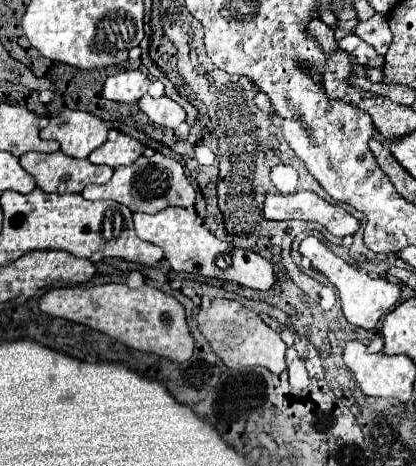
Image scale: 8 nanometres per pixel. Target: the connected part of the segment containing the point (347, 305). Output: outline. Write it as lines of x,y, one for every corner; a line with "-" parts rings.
306,236
300,242
300,254
312,260
312,266
322,272
336,288
340,294
340,302
342,302
342,312
346,316
346,320
354,326
360,328
374,328
378,324
378,320
398,302
400,298
400,286
394,282
388,282
386,278
372,278
368,272
348,264
346,260
342,260
340,256
336,256
324,242
320,242
316,236

